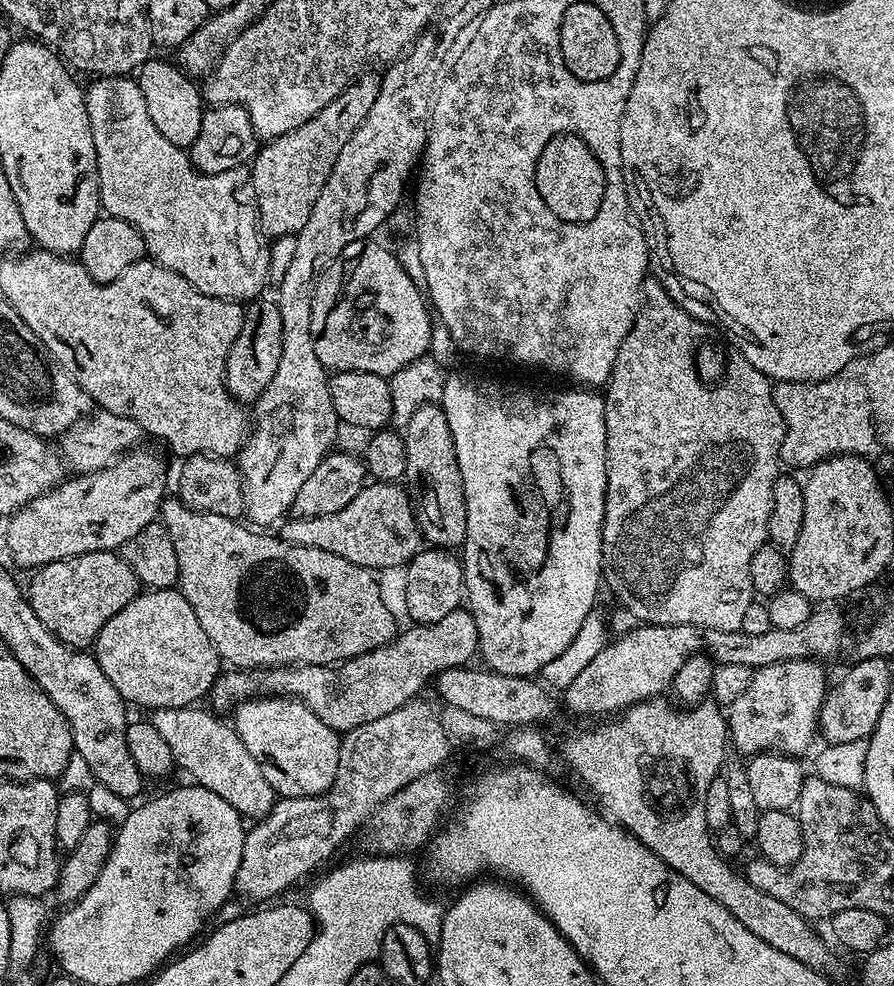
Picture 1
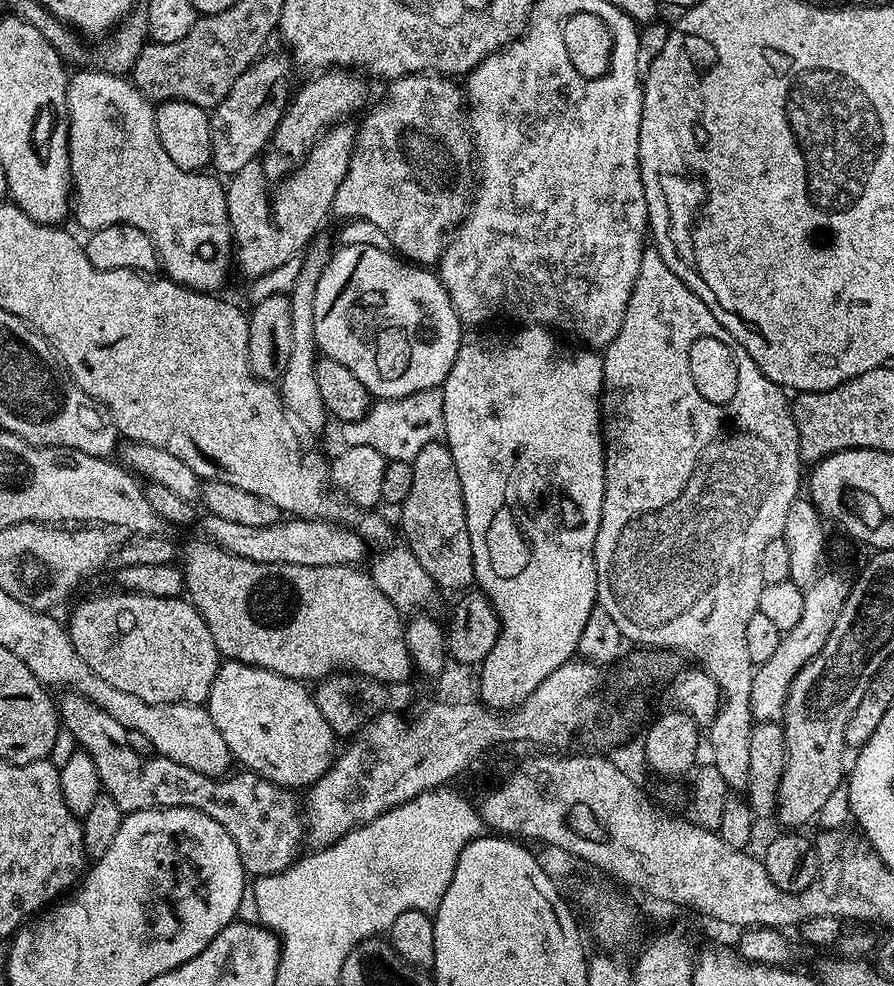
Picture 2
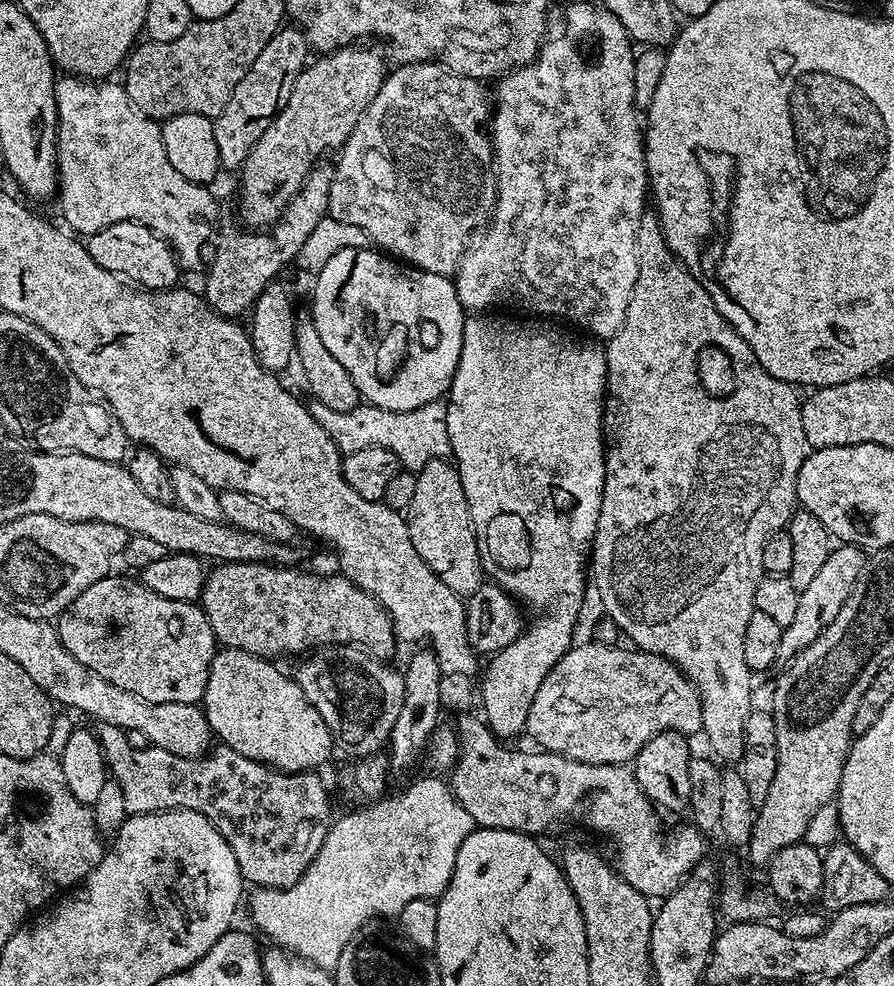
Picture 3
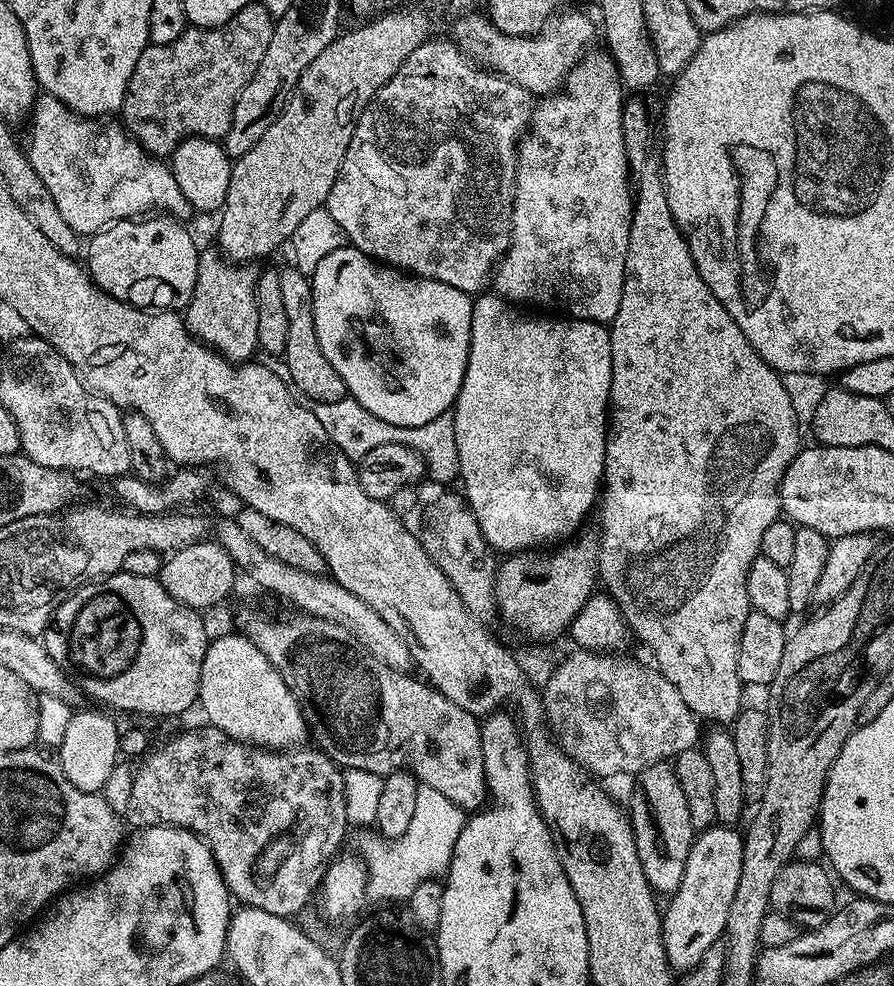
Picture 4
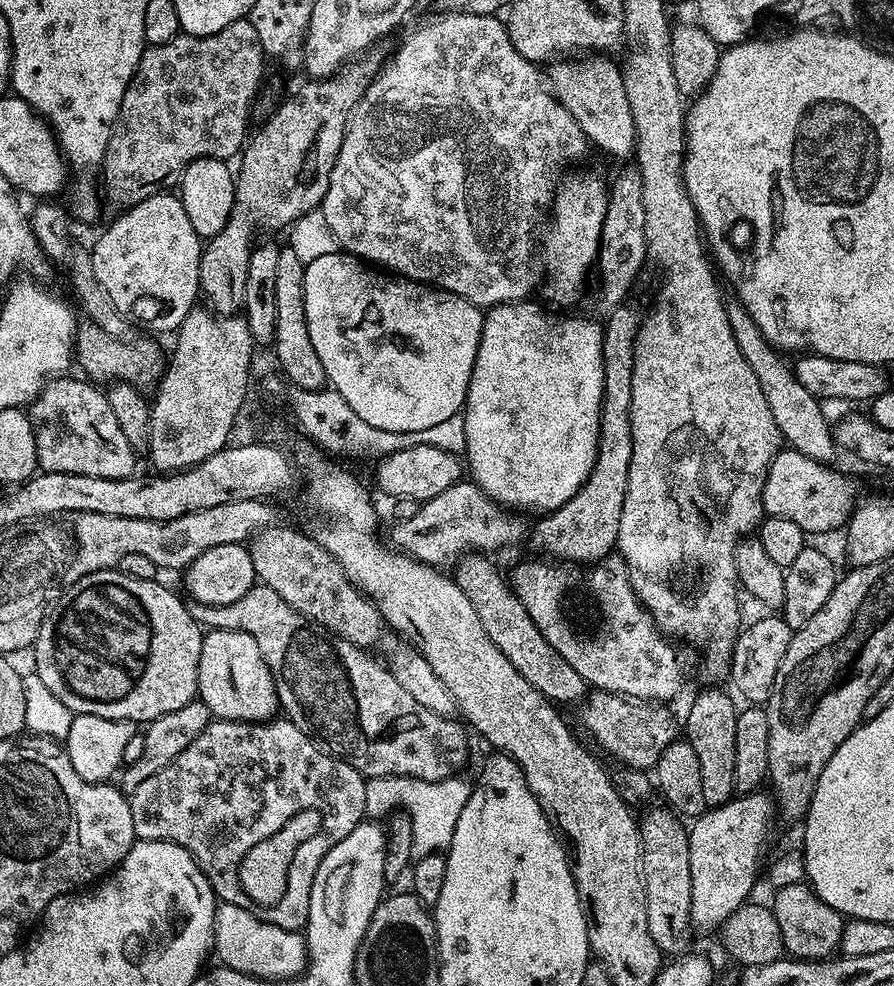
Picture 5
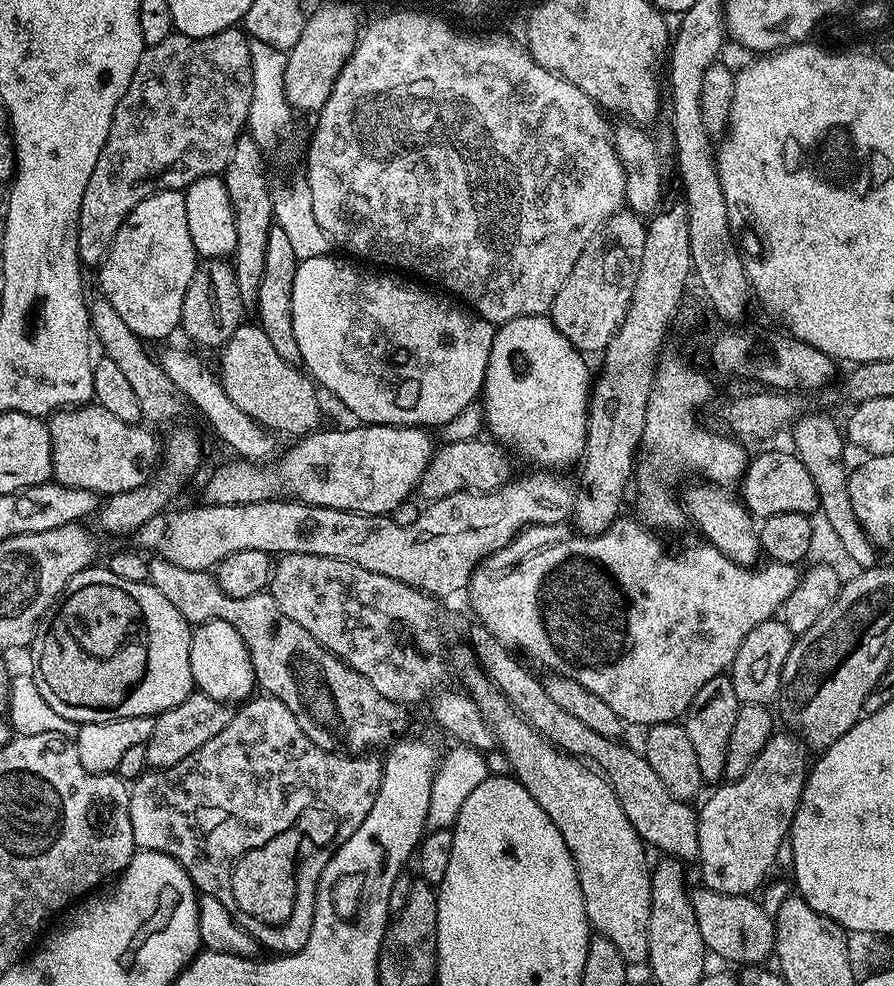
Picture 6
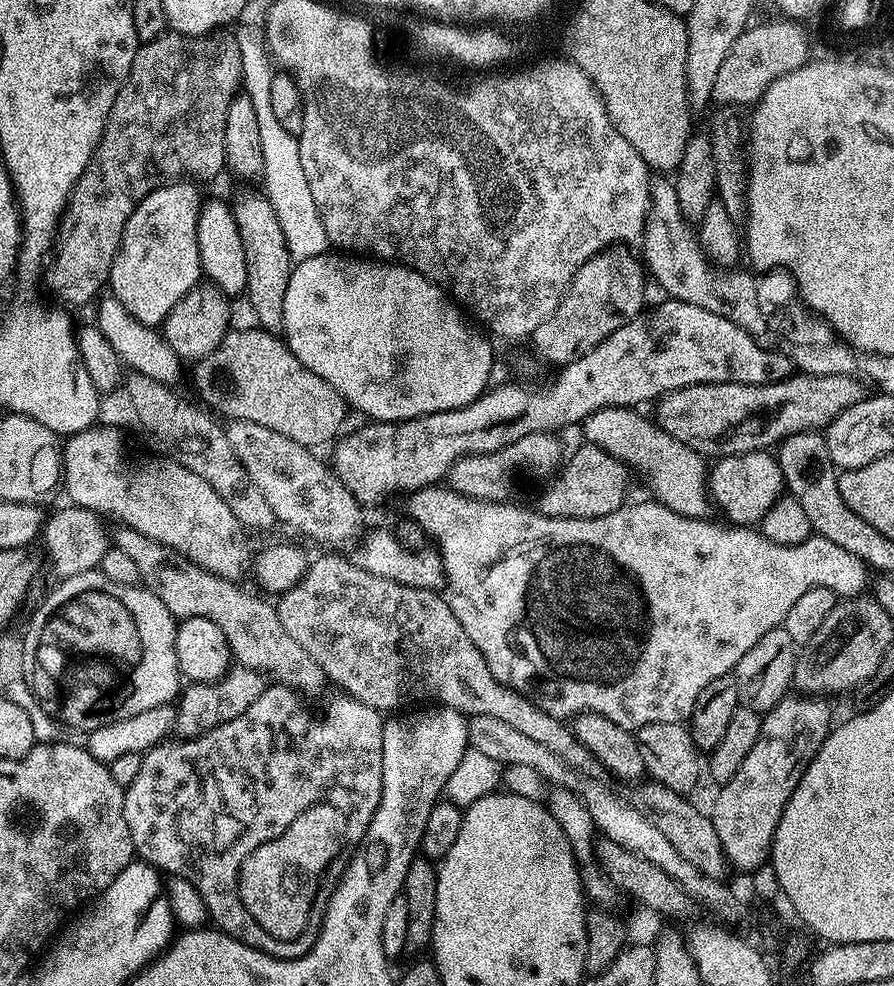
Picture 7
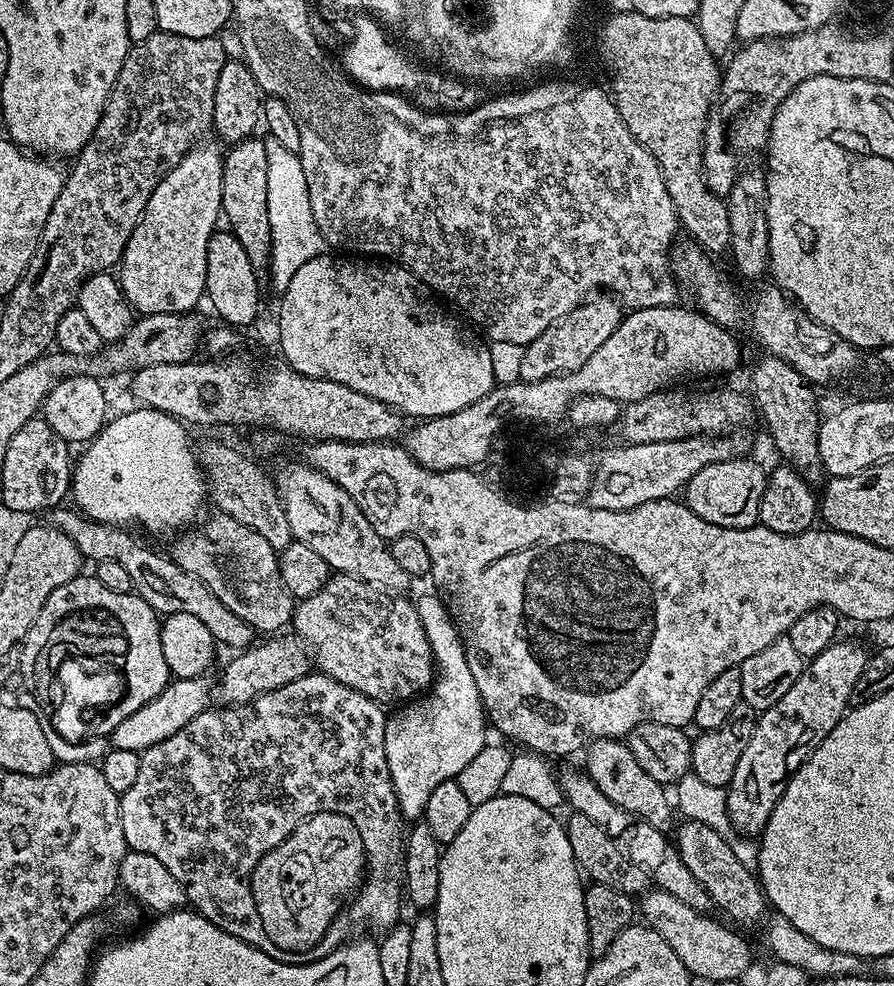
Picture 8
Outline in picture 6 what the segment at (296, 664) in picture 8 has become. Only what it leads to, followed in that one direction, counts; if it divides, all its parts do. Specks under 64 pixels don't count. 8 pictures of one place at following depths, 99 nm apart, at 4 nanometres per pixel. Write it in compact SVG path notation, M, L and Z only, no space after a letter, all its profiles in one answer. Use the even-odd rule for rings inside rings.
M194 690L188 695L186 702L178 702L178 706L160 713L154 719L154 730L146 744L146 762L149 769L174 766L182 762L186 754L194 754L194 750L206 746L206 742L210 742L214 734L219 734L230 723L233 711L231 703L215 700L204 692Z

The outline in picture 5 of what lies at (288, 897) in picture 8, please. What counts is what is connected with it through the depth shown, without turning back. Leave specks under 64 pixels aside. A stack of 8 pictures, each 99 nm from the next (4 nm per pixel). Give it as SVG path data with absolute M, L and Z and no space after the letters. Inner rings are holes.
M316 809L302 810L278 830L278 834L270 834L270 838L262 838L258 846L252 847L240 863L240 885L249 896L253 905L261 904L264 910L271 909L287 892L288 875L297 859L298 853L322 832L321 814Z

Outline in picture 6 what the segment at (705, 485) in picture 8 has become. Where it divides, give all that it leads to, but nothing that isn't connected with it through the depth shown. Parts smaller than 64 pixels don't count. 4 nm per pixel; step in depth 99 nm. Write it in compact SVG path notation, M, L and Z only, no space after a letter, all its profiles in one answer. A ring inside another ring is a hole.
M795 451L760 452L757 456L755 453L749 459L748 468L744 471L743 484L742 503L752 513L753 517L763 518L783 512L811 514L817 511L815 482L811 480L806 466L803 465Z

